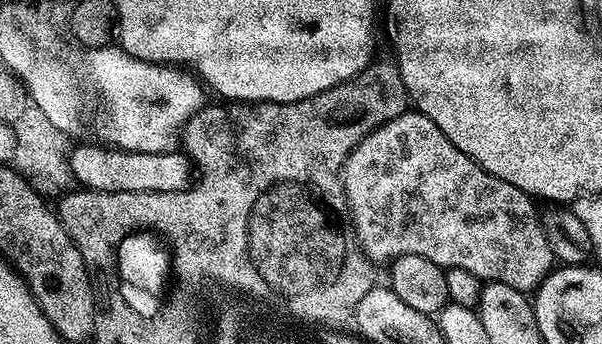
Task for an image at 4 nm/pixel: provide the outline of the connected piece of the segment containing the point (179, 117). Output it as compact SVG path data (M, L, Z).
M119 45L107 46L107 103L111 103L111 115L115 115L116 148L124 151L161 153L176 146L180 129L205 106L204 84L190 70L175 65L146 63L128 55Z

